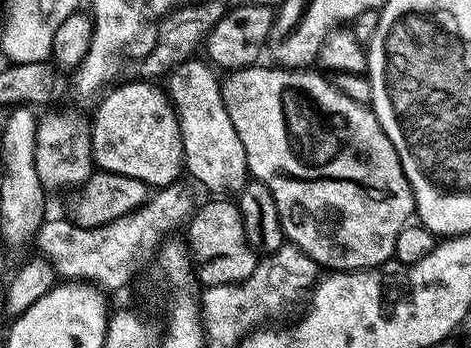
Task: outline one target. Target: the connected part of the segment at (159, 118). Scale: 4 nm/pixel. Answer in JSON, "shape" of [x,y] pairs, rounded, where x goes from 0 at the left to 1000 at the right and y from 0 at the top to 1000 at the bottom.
{"shape":[[[312,227],[285,230],[272,244],[246,241],[208,293],[202,339],[189,348],[195,466],[221,497],[299,514],[314,537],[365,532],[393,486],[372,316],[357,270],[329,247],[335,241]]]}

